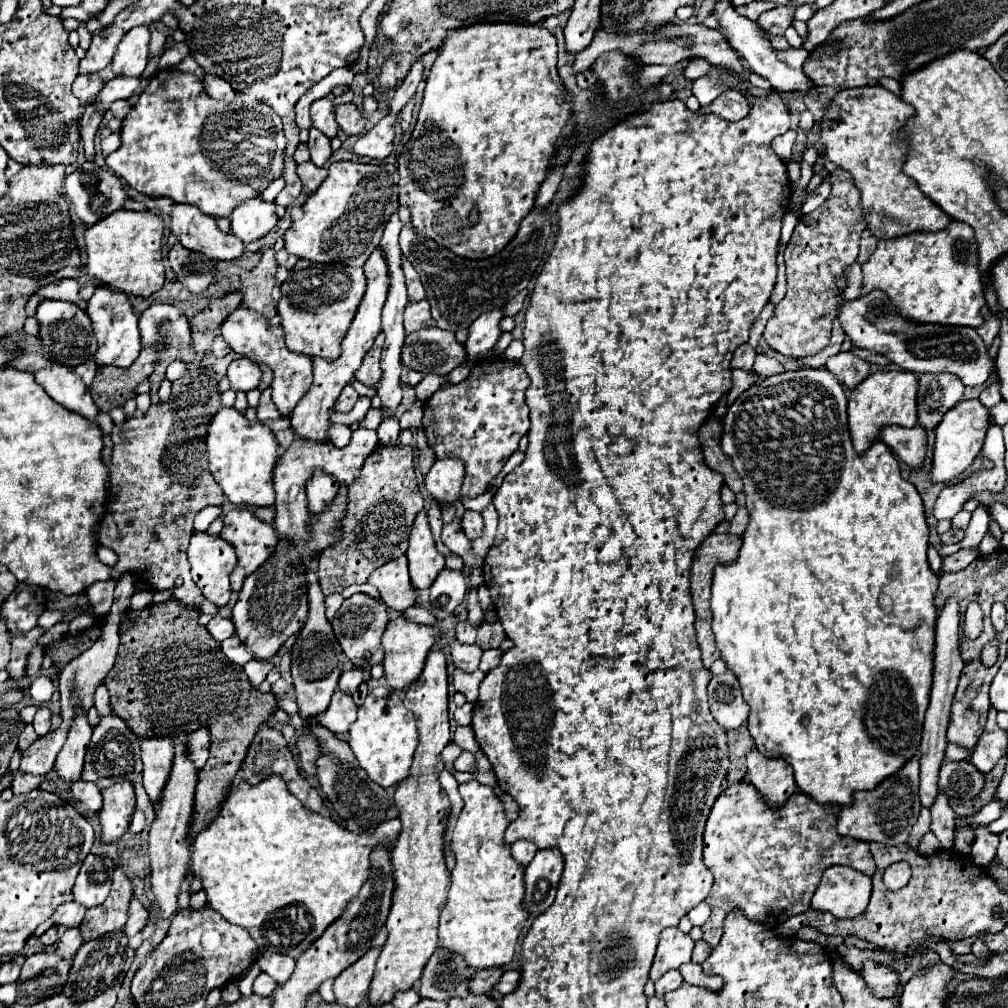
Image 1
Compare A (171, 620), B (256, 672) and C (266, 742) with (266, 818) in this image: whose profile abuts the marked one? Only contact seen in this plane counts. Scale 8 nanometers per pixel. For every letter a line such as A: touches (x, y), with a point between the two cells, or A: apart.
A: touches (216, 812)
B: apart
C: touches (288, 790)

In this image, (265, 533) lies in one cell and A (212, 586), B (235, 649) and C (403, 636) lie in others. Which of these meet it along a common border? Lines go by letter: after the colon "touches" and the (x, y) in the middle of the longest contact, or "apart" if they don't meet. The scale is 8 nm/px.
A: touches (236, 559)
B: apart
C: apart

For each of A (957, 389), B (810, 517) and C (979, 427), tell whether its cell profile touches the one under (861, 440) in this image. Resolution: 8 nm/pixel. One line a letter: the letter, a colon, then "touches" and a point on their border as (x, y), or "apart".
A: touches (916, 399)
B: touches (849, 431)
C: apart

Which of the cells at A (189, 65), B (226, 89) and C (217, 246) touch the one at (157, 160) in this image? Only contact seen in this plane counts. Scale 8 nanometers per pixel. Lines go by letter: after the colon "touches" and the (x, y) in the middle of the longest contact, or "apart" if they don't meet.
A: touches (189, 73)
B: touches (215, 99)
C: touches (196, 207)

